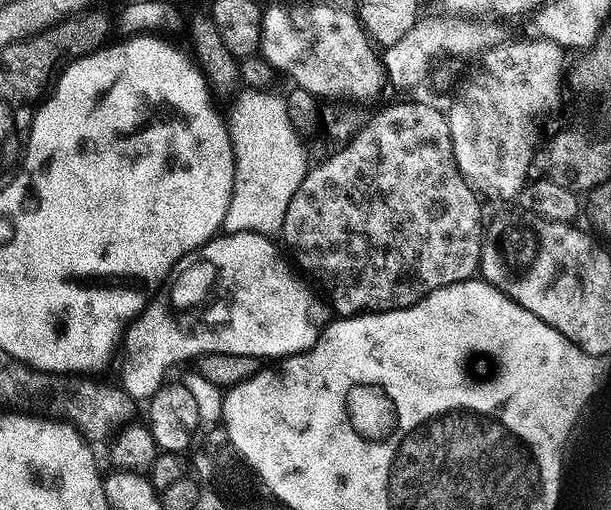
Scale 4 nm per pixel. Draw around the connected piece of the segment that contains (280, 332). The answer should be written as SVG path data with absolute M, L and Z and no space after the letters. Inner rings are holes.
M243 230L239 233L220 233L214 238L210 238L203 246L198 246L196 250L191 250L186 254L183 261L171 267L171 272L167 276L167 281L162 287L155 291L150 302L128 325L122 345L127 346L127 370L135 378L143 378L143 398L149 399L165 385L167 373L174 368L178 362L187 362L190 358L199 360L203 355L211 353L237 353L241 356L249 356L258 360L264 358L275 358L282 360L292 354L298 354L310 347L317 336L317 326L311 323L311 294L303 287L304 279L289 265L288 259L281 253L280 247L275 246L274 241L264 234L252 233Z

